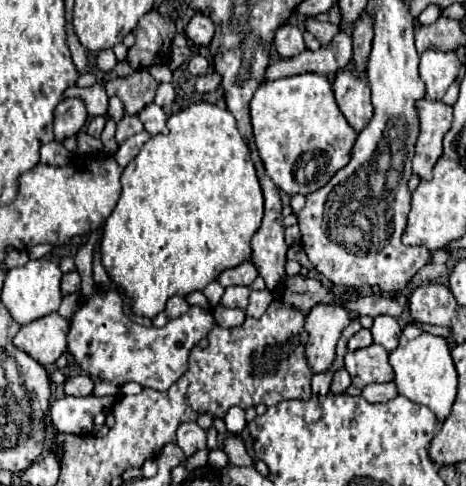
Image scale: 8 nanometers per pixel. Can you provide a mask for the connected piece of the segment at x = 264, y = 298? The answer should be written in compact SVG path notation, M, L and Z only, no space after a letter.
M263 290L263 292L251 292L249 296L249 306L245 308L245 314L251 316L251 318L261 318L267 310L267 306L271 304L273 296L269 290Z

